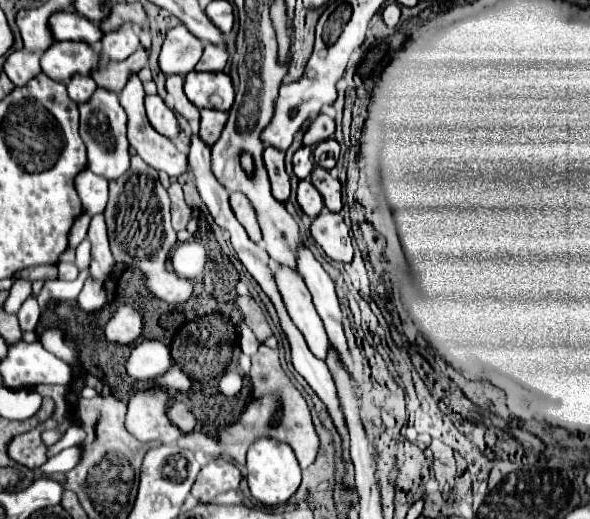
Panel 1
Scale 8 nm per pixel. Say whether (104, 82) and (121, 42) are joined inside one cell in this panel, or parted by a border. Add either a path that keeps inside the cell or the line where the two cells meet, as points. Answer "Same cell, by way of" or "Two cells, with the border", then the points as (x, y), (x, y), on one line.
Two cells, with the border (103, 57), (107, 58), (109, 61), (112, 62), (123, 62), (125, 59), (131, 58), (131, 55), (134, 55), (135, 51), (138, 51), (140, 46)

